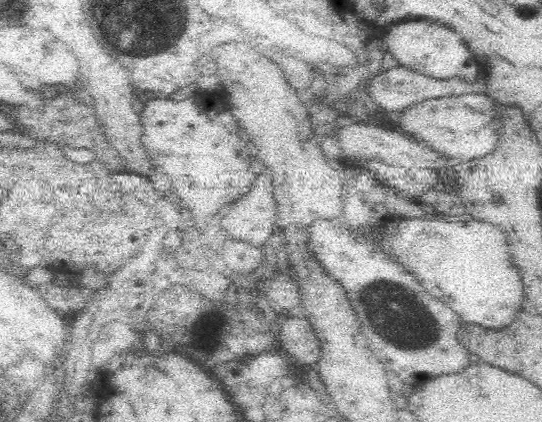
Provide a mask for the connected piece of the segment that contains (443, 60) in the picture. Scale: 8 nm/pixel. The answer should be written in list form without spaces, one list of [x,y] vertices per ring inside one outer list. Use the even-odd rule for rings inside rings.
[[[406,19],[406,22],[390,26],[386,34],[382,30],[378,36],[380,40],[384,38],[384,42],[380,44],[388,55],[389,62],[422,72],[422,75],[434,76],[434,79],[458,76],[458,78],[466,78],[468,82],[474,82],[478,76],[478,66],[474,62],[470,66],[470,50],[466,48],[464,40],[456,32],[452,32],[450,27],[446,28],[444,24],[438,26],[438,22],[435,19],[434,22],[432,20]]]

